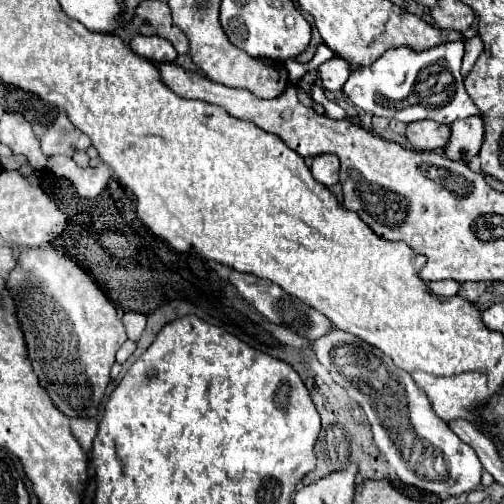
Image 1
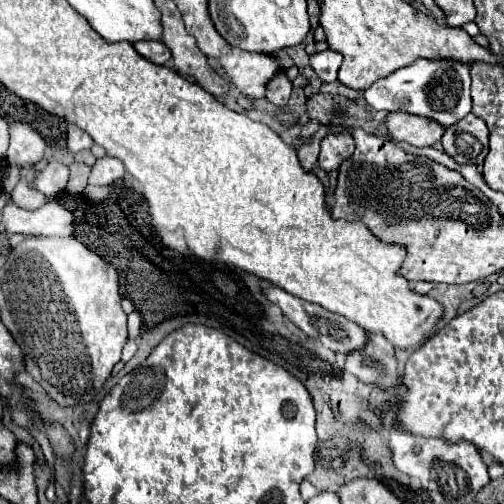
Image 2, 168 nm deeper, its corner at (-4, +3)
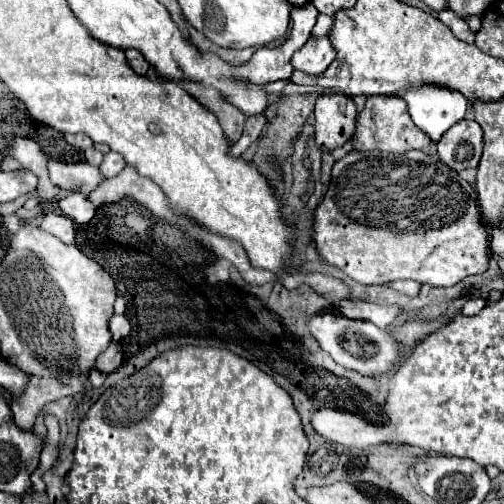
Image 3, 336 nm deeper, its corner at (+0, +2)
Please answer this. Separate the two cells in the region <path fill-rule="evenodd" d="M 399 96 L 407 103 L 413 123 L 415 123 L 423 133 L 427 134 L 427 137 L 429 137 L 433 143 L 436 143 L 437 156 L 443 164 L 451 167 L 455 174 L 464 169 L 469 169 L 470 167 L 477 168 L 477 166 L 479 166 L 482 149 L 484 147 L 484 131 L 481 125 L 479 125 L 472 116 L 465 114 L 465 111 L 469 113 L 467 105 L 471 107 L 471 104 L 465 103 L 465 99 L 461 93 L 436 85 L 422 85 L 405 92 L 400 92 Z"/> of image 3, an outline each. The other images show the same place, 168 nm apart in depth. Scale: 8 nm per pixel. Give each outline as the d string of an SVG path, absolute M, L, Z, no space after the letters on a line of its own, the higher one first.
M422 85L399 96L407 103L413 123L436 144L455 123L468 117L465 111L469 113L467 105L471 107L461 93L436 85Z
M472 116L455 123L436 144L438 158L455 174L464 169L477 168L484 147L484 131Z

